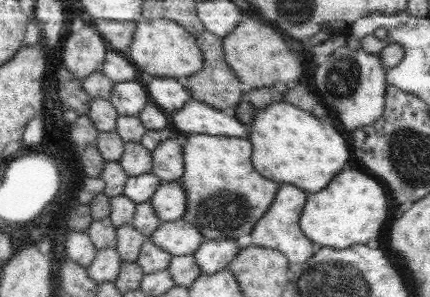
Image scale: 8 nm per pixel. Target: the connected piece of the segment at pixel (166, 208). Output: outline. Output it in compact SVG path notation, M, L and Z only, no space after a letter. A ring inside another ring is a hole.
M163 181L158 185L154 196L150 198L150 204L154 207L158 218L162 221L175 221L186 212L188 194L181 182Z

